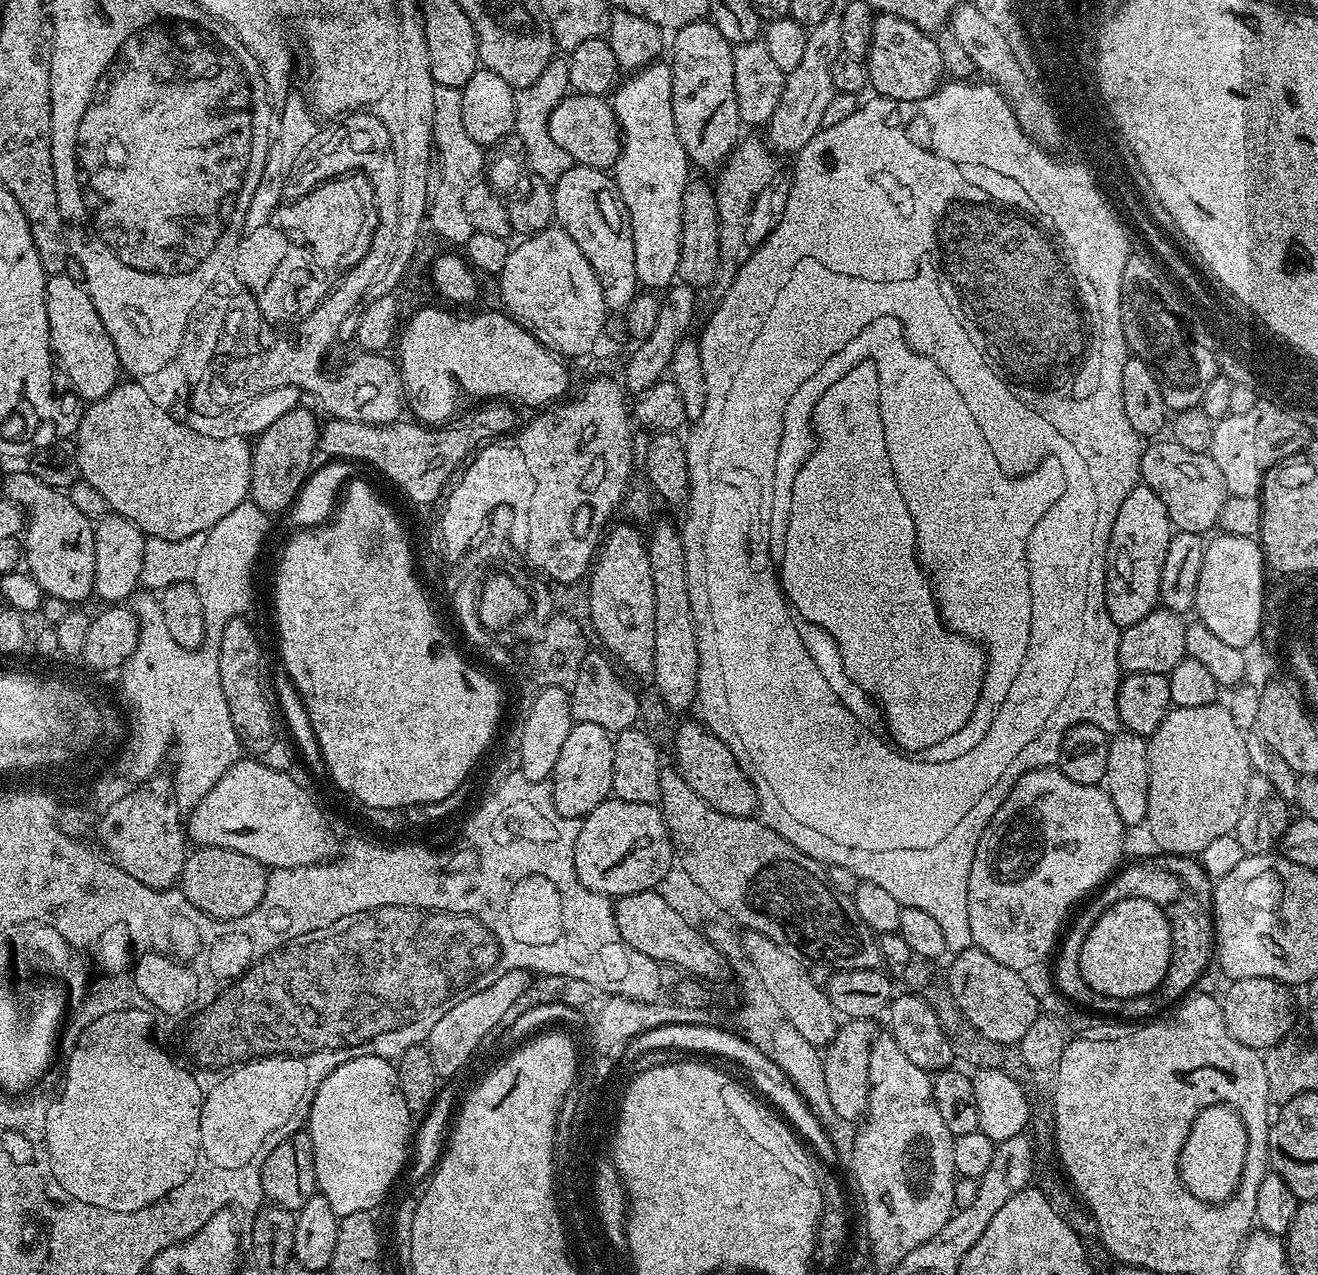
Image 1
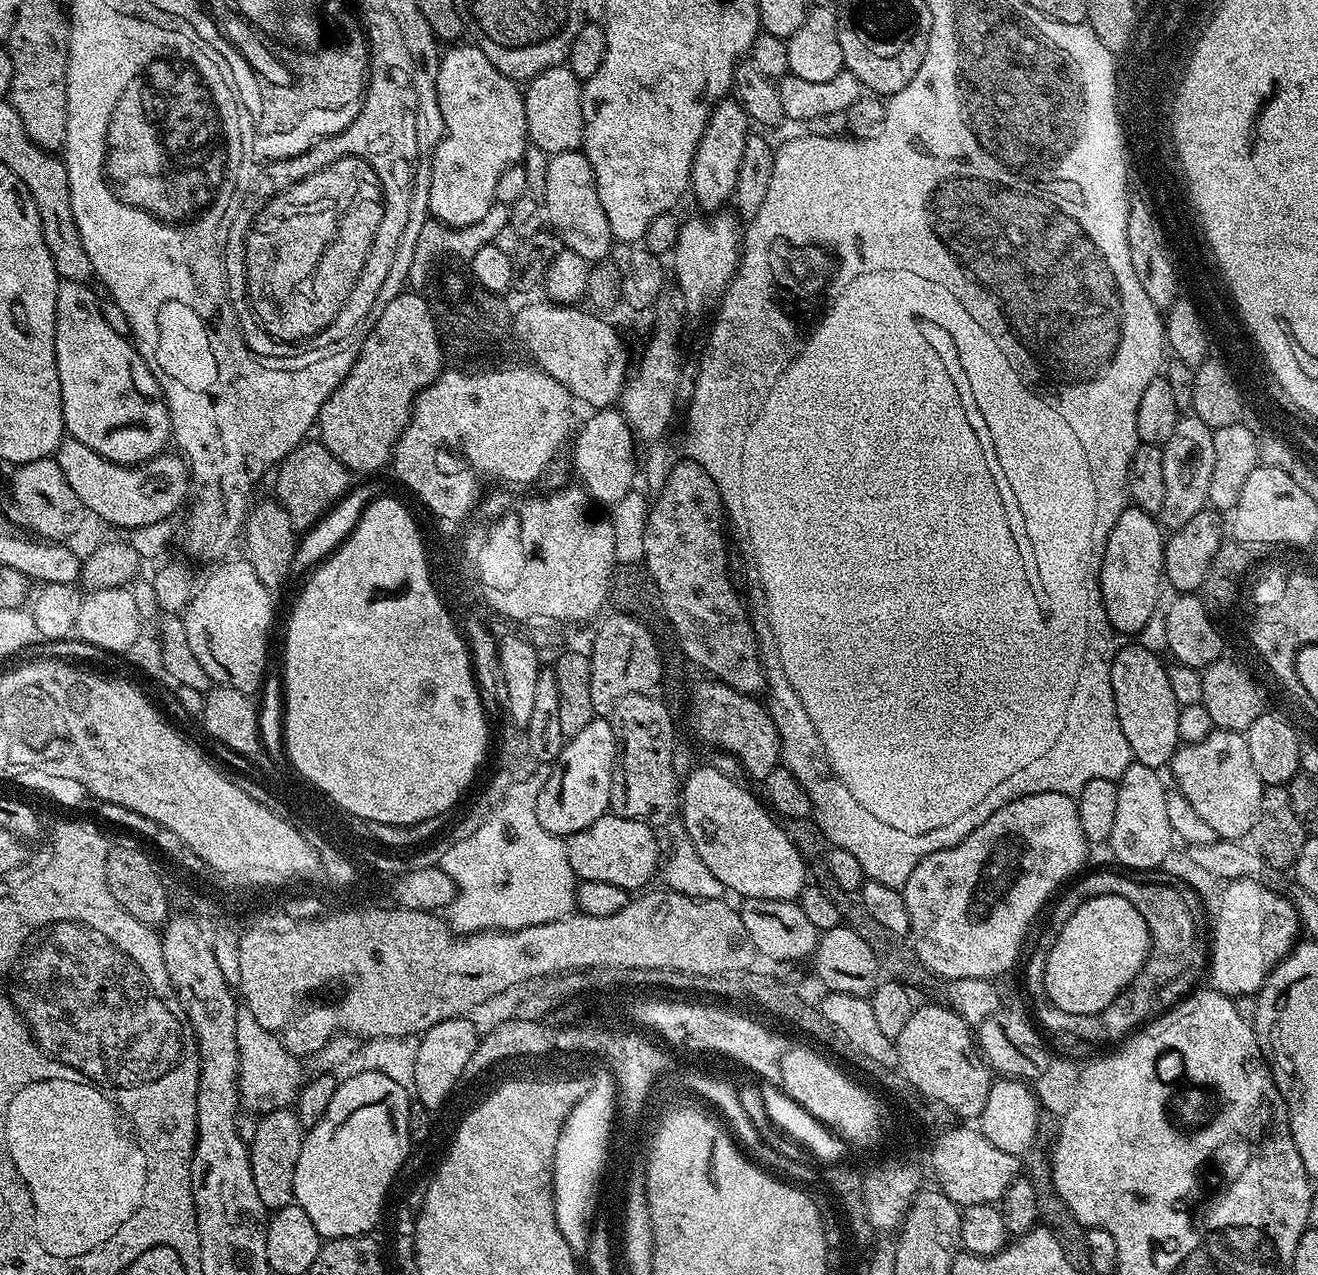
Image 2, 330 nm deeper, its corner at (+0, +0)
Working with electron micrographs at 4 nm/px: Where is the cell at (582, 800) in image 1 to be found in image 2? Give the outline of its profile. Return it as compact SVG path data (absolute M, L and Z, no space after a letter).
M593 718L574 738L564 741L564 748L551 765L548 781L538 794L538 822L550 830L550 834L573 836L578 830L586 830L608 811L612 771L616 769L616 739L612 721Z

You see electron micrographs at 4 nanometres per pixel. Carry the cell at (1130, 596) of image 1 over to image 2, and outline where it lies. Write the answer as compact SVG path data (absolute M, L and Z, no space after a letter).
M1135 506L1125 507L1108 535L1100 567L1101 602L1104 603L1108 623L1117 633L1125 632L1128 638L1142 631L1156 612L1156 603L1160 600L1160 584L1162 588L1164 580L1165 539L1157 517Z

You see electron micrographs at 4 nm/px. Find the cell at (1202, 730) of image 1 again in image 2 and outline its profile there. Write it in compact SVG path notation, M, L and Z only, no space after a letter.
M1216 728L1209 736L1202 738L1202 742L1181 744L1172 755L1170 771L1176 779L1175 791L1181 792L1186 802L1194 806L1194 811L1213 828L1217 838L1243 841L1251 833L1266 785L1258 778L1258 770L1254 770L1254 761L1250 759L1250 746L1244 733Z

